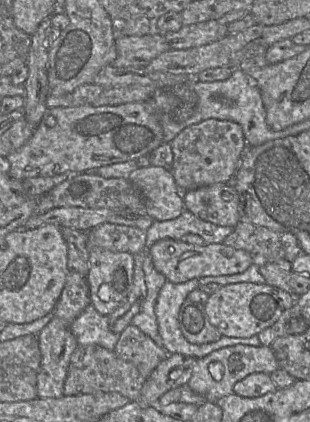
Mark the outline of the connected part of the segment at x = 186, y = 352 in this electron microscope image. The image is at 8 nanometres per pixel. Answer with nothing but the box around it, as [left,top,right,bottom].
[155,279,262,358]

